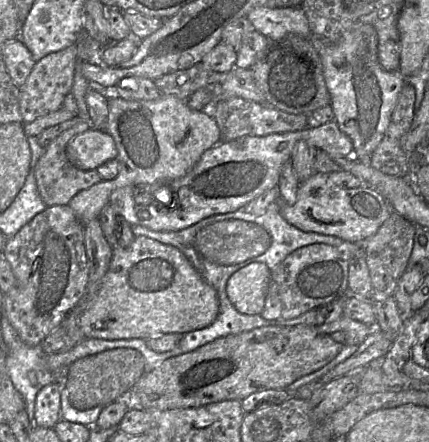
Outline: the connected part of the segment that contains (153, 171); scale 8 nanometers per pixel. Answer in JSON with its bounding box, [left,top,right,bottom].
[69,93,221,225]

